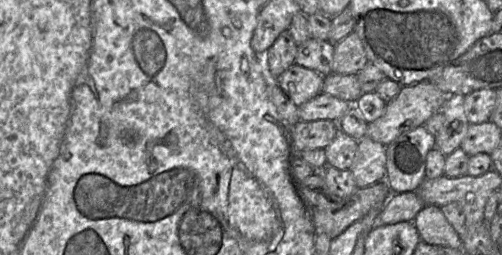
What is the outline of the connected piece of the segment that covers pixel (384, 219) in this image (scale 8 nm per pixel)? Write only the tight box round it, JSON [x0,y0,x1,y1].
[375,192,426,226]

